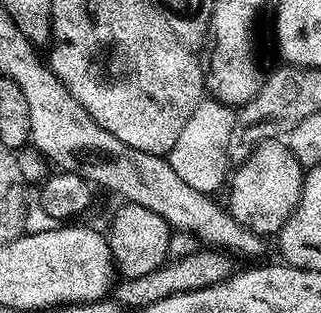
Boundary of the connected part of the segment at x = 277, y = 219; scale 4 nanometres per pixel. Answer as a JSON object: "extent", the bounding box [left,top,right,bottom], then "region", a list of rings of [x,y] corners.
{"extent":[228,140,302,235],"region":[[[268,140],[255,147],[245,162],[233,170],[228,181],[230,187],[230,213],[246,229],[259,235],[277,234],[294,213],[302,194],[302,164],[288,151],[285,140]]]}

